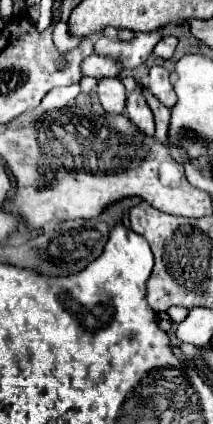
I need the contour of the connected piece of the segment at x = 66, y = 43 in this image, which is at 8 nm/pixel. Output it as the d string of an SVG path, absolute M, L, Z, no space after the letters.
M60 21L60 23L56 23L54 29L56 29L56 31L54 31L54 43L56 43L56 47L60 49L60 55L66 55L70 49L74 49L74 47L80 45L82 37L70 35L70 33L68 33L68 23Z

